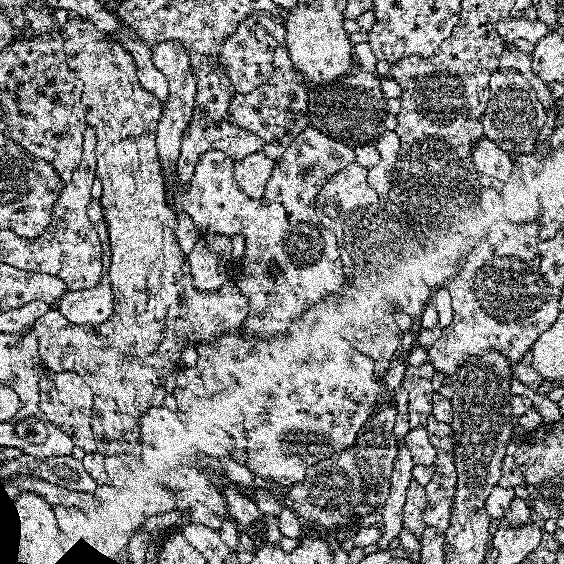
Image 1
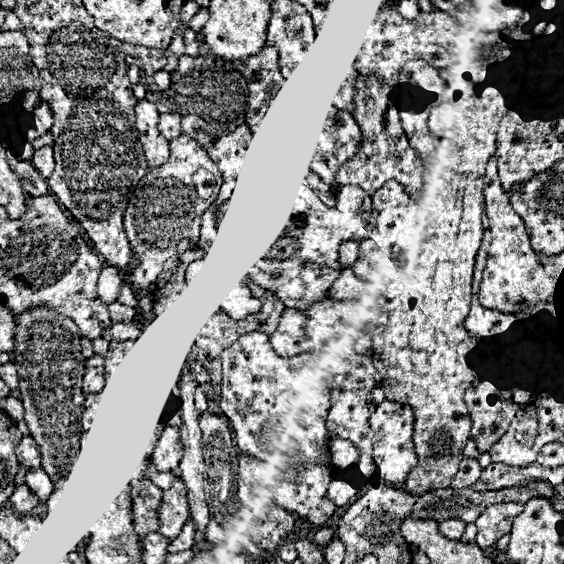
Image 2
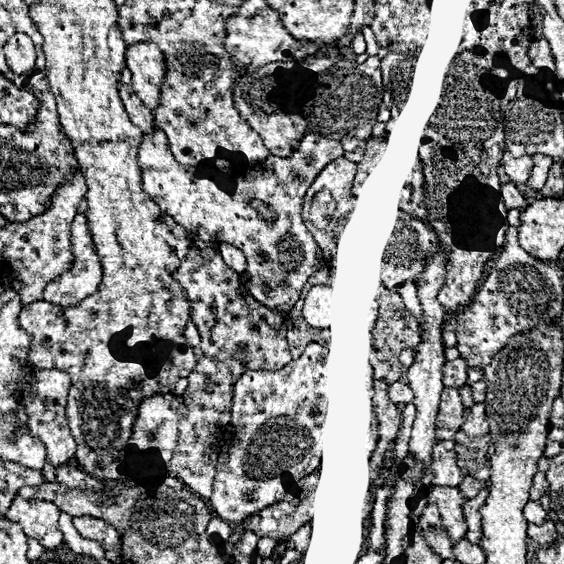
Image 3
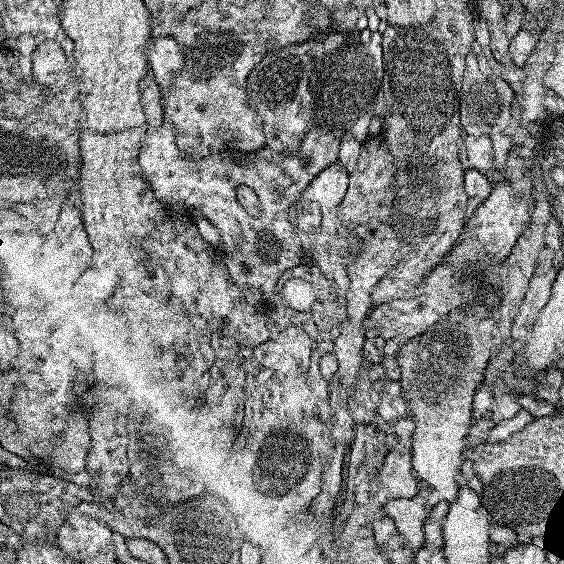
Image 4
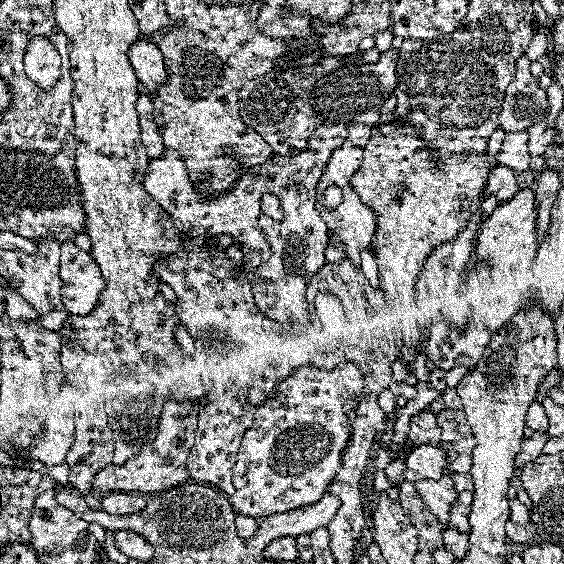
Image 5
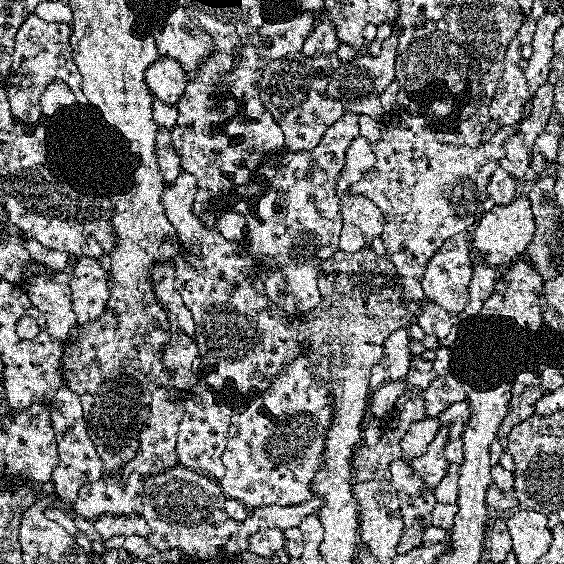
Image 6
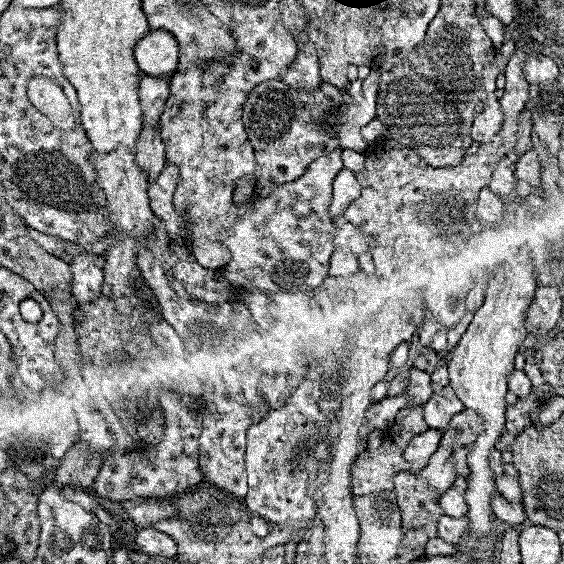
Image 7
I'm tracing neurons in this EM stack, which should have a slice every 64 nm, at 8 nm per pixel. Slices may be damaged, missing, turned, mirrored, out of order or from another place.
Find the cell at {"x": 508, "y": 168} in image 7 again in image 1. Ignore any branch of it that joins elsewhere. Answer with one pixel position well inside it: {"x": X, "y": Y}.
{"x": 488, "y": 158}

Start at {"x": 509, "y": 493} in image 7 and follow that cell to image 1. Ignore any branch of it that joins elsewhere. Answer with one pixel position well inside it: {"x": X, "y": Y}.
{"x": 498, "y": 503}

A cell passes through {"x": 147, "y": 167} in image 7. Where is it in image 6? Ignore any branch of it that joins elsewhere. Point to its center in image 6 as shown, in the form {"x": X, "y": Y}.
{"x": 169, "y": 163}

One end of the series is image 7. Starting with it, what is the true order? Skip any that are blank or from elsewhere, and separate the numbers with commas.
7, 6, 5, 4, 3, 2, 1

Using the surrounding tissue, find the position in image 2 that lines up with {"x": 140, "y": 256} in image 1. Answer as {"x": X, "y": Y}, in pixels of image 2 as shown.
{"x": 442, "y": 282}

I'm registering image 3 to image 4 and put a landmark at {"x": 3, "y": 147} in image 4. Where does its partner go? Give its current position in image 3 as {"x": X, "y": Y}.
{"x": 0, "y": 156}

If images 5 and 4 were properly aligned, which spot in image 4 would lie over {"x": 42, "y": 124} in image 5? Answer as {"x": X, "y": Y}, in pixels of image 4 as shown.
{"x": 52, "y": 116}

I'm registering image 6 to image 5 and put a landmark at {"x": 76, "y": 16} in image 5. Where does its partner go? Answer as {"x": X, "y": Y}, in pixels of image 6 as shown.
{"x": 89, "y": 47}

